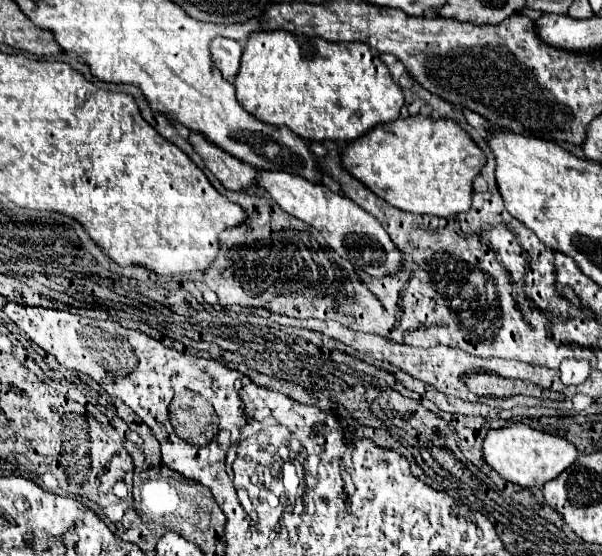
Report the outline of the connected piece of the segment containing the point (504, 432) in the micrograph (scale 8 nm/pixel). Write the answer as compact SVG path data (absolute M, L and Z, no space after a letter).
M511 423L487 433L483 441L485 461L507 481L521 487L543 487L547 481L561 475L569 465L577 461L577 449L565 437L549 435L545 431L531 429L525 423Z

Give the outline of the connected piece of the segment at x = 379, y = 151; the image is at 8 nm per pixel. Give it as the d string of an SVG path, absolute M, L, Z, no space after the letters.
M411 115L379 125L345 145L341 163L371 193L401 211L457 217L471 207L473 177L485 165L485 155L455 121Z

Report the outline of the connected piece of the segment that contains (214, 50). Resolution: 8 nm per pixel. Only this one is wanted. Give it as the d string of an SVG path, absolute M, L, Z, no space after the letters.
M215 37L211 41L211 59L215 67L223 73L225 79L231 79L239 71L239 61L241 61L241 51L243 47L227 37Z

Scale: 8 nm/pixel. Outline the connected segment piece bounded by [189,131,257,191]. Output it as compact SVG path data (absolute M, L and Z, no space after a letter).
M191 131L189 143L193 149L201 155L205 167L231 191L243 191L249 189L249 185L255 183L257 169L251 165L245 165L243 161L237 161L237 157L223 153L217 145L209 143L207 137L201 137L201 133Z

